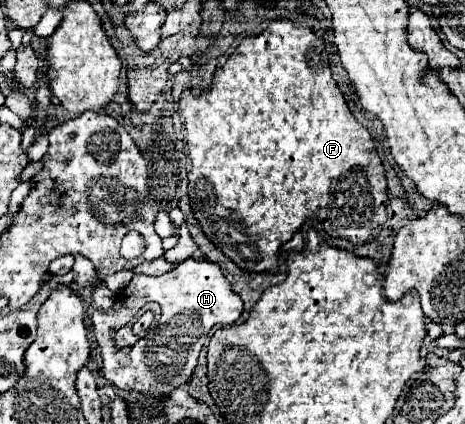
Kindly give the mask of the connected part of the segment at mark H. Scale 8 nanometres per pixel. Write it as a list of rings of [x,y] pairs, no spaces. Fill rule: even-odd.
[[[188,259],[160,277],[134,275],[114,297],[114,305],[108,311],[96,309],[92,313],[92,327],[102,357],[102,377],[122,391],[142,393],[148,401],[164,401],[174,389],[190,381],[210,329],[238,321],[242,305],[242,299],[230,289],[228,279],[222,275],[220,265],[206,259]],[[148,301],[156,301],[162,309],[158,331],[142,335],[134,347],[116,351],[108,331],[124,327]]]

